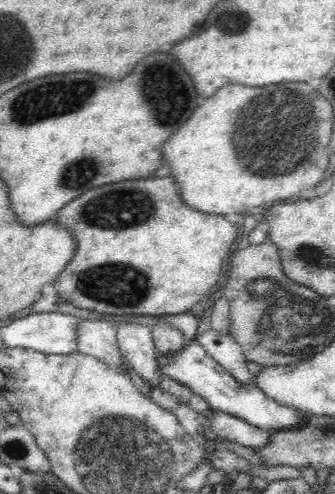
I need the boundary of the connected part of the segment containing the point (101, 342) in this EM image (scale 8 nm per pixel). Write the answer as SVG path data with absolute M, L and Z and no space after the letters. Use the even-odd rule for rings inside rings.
M102 317L95 320L80 319L76 335L76 350L79 354L104 361L120 373L124 373L121 361L125 359L118 348L116 325Z

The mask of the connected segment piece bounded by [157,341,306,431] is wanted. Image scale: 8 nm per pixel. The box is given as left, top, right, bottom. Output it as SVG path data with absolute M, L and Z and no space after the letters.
M191 341L180 347L174 355L164 355L157 352L157 366L162 378L172 378L174 381L186 386L190 391L204 398L209 409L226 412L248 422L251 426L265 431L278 431L290 429L302 425L306 417L304 413L292 407L278 405L276 401L266 397L262 390L258 389L256 383L240 385L226 372L226 370L215 362L197 341Z

